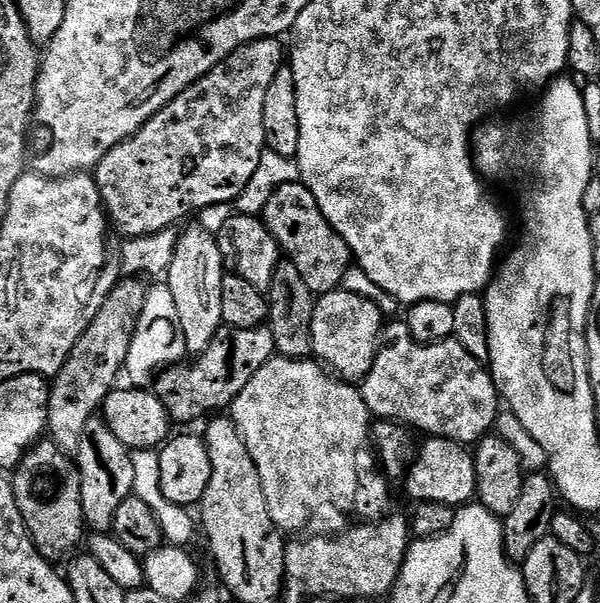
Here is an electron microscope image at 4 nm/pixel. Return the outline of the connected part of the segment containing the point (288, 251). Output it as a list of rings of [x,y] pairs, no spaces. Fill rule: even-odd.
[[[284,182],[284,185],[276,186],[272,192],[272,196],[269,197],[267,201],[265,201],[262,205],[262,219],[264,221],[265,226],[270,230],[270,234],[272,237],[277,240],[280,244],[280,251],[283,253],[285,257],[288,256],[290,259],[293,260],[294,263],[296,263],[296,272],[298,275],[301,276],[302,279],[304,279],[304,284],[306,287],[309,288],[310,291],[316,292],[312,294],[323,294],[325,292],[332,292],[334,289],[341,287],[345,283],[344,281],[344,256],[346,260],[346,247],[345,242],[342,237],[336,235],[336,232],[331,227],[331,225],[328,224],[326,217],[322,214],[322,210],[318,206],[318,202],[315,201],[314,194],[310,192],[310,190],[305,186],[304,183],[301,182],[295,182],[295,184],[286,184],[290,182]]]

